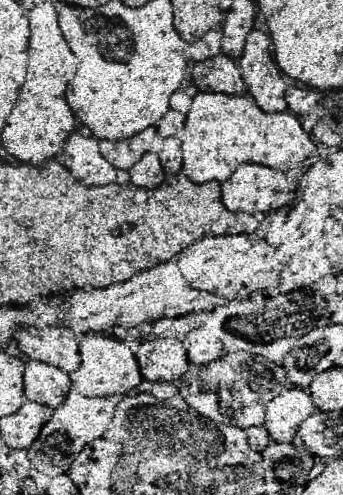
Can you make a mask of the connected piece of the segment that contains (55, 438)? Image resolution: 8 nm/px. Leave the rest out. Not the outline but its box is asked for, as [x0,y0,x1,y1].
[26,390,108,478]

